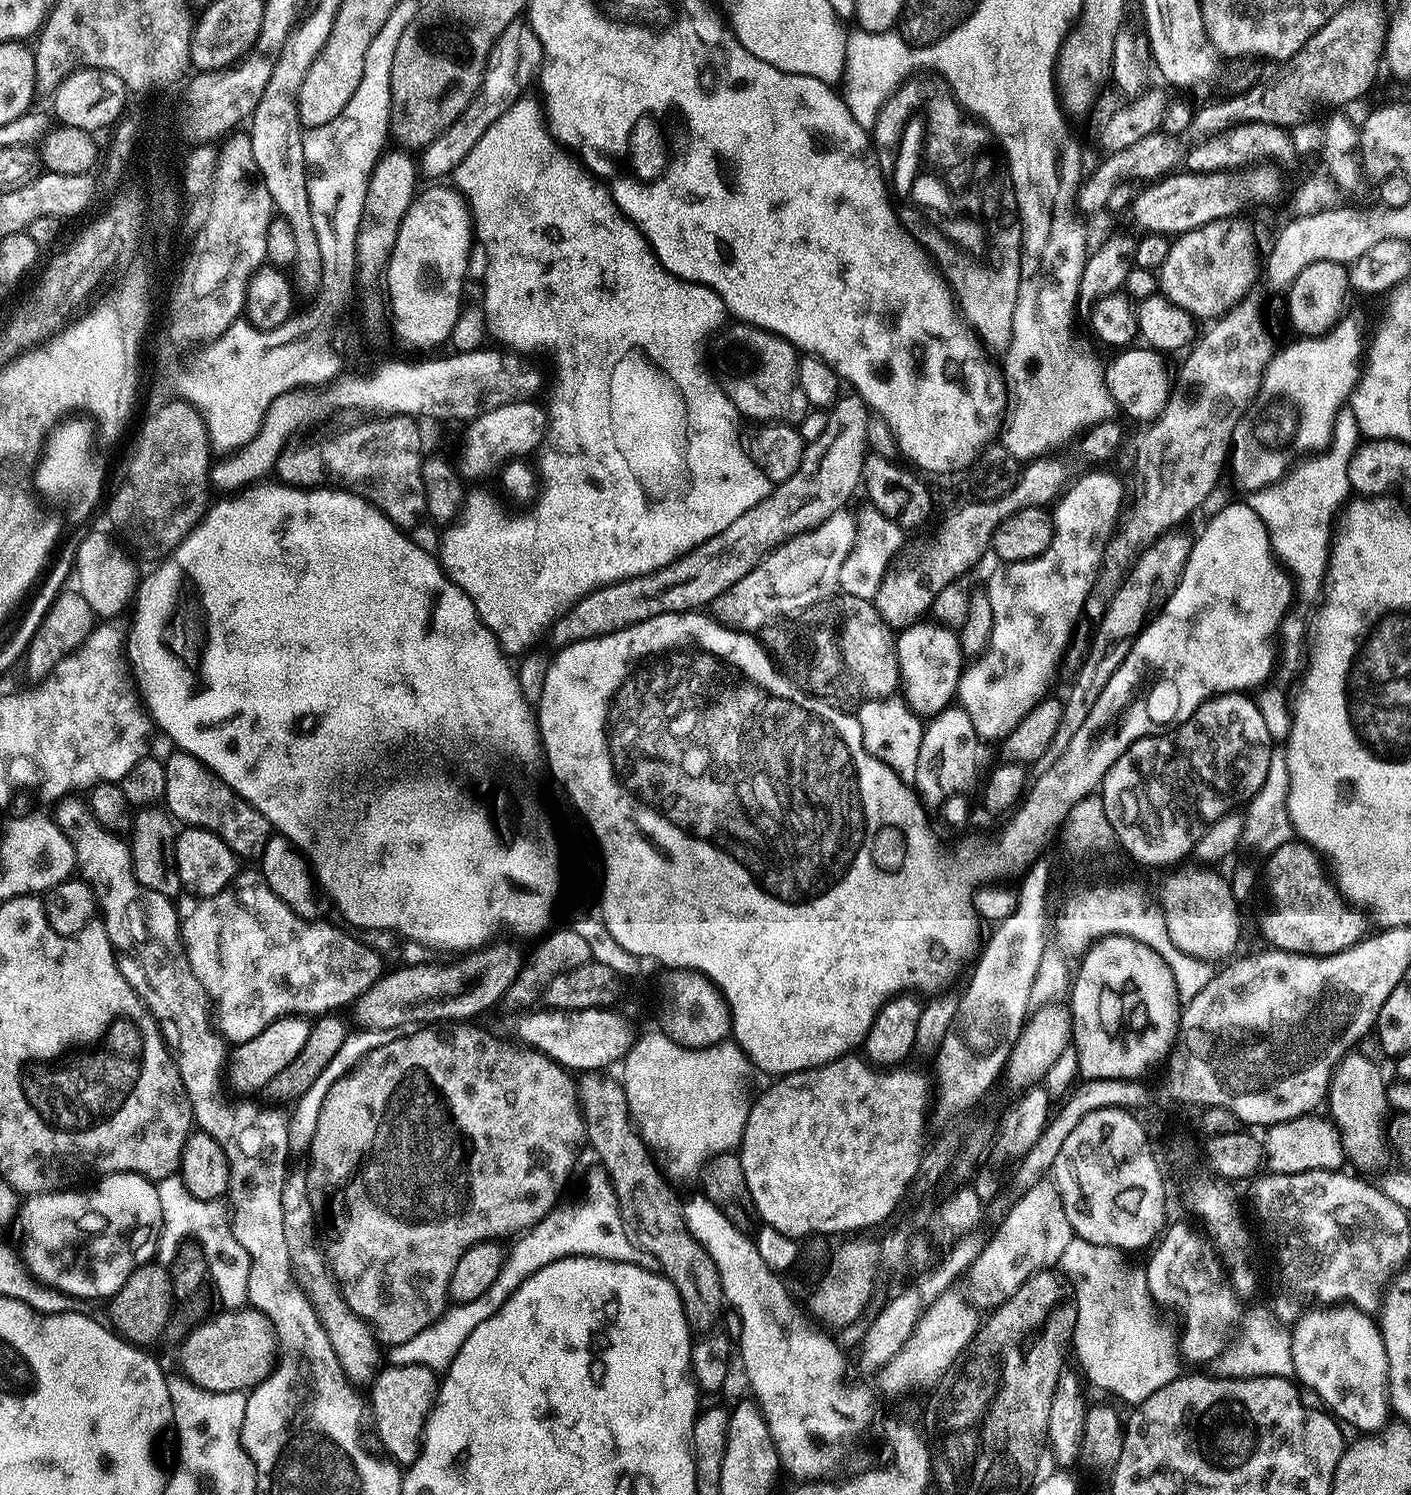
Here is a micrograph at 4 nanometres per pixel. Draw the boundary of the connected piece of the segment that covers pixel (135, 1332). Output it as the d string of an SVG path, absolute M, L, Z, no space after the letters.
M149 1262L136 1268L130 1278L114 1293L107 1301L108 1316L111 1327L119 1335L123 1336L129 1344L137 1346L152 1346L164 1335L167 1320L171 1318L174 1311L174 1293L172 1288L172 1273L167 1267Z

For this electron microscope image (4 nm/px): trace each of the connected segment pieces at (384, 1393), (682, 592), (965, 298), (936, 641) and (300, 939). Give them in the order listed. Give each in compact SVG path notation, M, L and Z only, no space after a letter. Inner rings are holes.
M397 1364L388 1366L377 1375L371 1385L370 1420L376 1423L380 1444L397 1465L407 1466L420 1457L424 1438L424 1421L436 1402L438 1376L424 1364Z
M853 392L841 395L827 413L821 437L805 445L798 470L775 485L762 502L744 511L725 530L666 567L650 575L609 584L584 596L571 611L555 621L550 637L558 642L557 645L563 646L617 632L659 613L686 612L705 607L744 578L773 549L791 537L817 527L843 509L854 492L859 491L862 482L862 466L868 454L866 426L872 416L865 401Z
M922 233L920 243L928 249L937 267L944 273L945 280L954 278L956 286L952 290L957 299L957 305L963 317L976 329L977 335L985 345L994 350L995 348L1007 349L1011 340L1012 318L1019 286L1020 254L1014 254L1014 248L1012 248L1012 260L1006 261L1006 270L994 274L990 270L980 268L980 264L974 260L960 258L959 252L956 252L951 244L945 243L944 239L936 233ZM948 268L952 272L944 272Z
M939 622L924 623L911 624L896 636L896 653L904 703L917 716L931 718L957 699L960 673L966 667L966 657L960 648L959 635L953 629Z
M254 871L245 874L237 875L234 883L225 888L223 892L216 896L209 896L201 899L200 904L187 917L182 920L182 927L180 930L180 939L184 941L184 953L188 955L188 961L192 967L192 973L198 978L198 982L204 987L204 994L208 997L211 1007L214 1009L214 1027L229 1045L235 1046L246 1042L250 1038L254 1038L258 1034L262 1034L262 1030L266 1030L266 1026L270 1026L275 1020L280 1020L284 1016L302 1016L305 1018L319 1018L325 1014L335 1013L336 1008L351 1005L358 997L374 982L379 979L385 971L386 966L380 961L380 956L368 944L363 944L360 940L355 940L351 936L351 931L343 932L340 928L335 928L332 924L323 924L323 919L304 920L299 917L278 896L267 884L266 880L261 878Z

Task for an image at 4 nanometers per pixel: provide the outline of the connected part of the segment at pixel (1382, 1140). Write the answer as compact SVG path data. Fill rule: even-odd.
M1358 1051L1348 1052L1337 1065L1328 1088L1326 1108L1329 1108L1327 1111L1332 1123L1340 1131L1345 1161L1349 1165L1353 1164L1357 1168L1353 1169L1360 1174L1383 1173L1383 1168L1394 1160L1386 1127L1390 1119L1386 1079L1380 1073L1379 1066Z

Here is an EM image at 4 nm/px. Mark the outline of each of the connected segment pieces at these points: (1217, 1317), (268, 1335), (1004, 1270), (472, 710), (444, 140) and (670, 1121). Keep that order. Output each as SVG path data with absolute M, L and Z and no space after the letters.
M1184 1222L1172 1223L1164 1230L1159 1237L1157 1244L1153 1247L1148 1264L1145 1263L1145 1276L1147 1278L1148 1292L1153 1301L1158 1304L1168 1302L1186 1314L1184 1324L1186 1330L1180 1334L1181 1353L1190 1360L1213 1360L1223 1351L1224 1336L1222 1332L1233 1322L1234 1314L1238 1308L1239 1299L1227 1283L1226 1272L1220 1262L1213 1246L1211 1246L1202 1236L1190 1228Z
M251 1306L222 1312L221 1316L216 1314L197 1324L185 1337L179 1349L182 1372L193 1384L211 1392L247 1393L261 1384L276 1367L276 1331L270 1318Z
M1038 1183L1017 1197L1009 1214L993 1229L987 1246L970 1267L968 1279L982 1301L998 1306L1034 1273L1057 1265L1073 1238L1061 1196L1051 1183Z
M258 482L249 486L237 494L229 495L227 498L220 498L216 505L209 507L203 513L203 517L191 533L168 556L155 565L156 568L148 577L146 575L139 581L134 597L134 608L136 604L136 618L130 626L131 636L144 638L144 630L148 630L148 636L154 636L154 624L162 642L166 648L176 654L178 658L184 658L190 666L190 674L194 676L196 692L176 692L180 700L178 708L164 708L164 714L155 721L155 727L160 728L176 743L177 749L183 750L203 761L213 772L218 773L250 806L254 806L263 816L272 823L273 829L282 835L292 844L302 849L304 856L310 861L314 869L314 876L326 891L332 895L332 900L340 904L340 912L356 928L381 928L384 932L401 932L408 942L427 944L429 949L445 948L452 954L467 954L473 950L479 950L493 943L496 933L496 924L500 924L500 912L496 912L496 920L488 920L488 787L484 785L484 772L488 769L488 740L492 744L504 744L508 752L532 752L532 748L542 748L540 736L532 736L532 728L538 723L537 713L533 705L529 703L523 694L523 688L519 684L517 669L511 664L509 653L501 648L496 640L496 635L485 626L482 618L476 612L474 602L464 591L459 588L440 566L439 559L432 556L420 544L411 540L409 533L391 520L384 512L380 512L360 496L342 494L341 489L336 486L327 488L297 488L279 482Z
M518 19L510 26L506 26L506 30L502 30L502 34L492 44L488 65L484 71L484 84L478 95L468 103L466 110L462 110L462 114L445 132L438 134L438 138L434 138L434 142L427 144L419 153L419 175L423 179L425 176L428 182L443 181L440 180L443 176L451 177L458 162L462 162L462 158L466 158L466 154L474 150L474 142L478 142L478 138L482 138L482 134L490 130L490 126L500 115L510 110L515 100L525 95L524 87L532 79L537 79L545 60L540 40L534 34L531 24Z
M652 1030L649 1036L641 1035L633 1044L622 1061L623 1068L622 1083L628 1099L629 1117L651 1151L658 1154L662 1164L664 1159L663 1167L669 1177L677 1176L680 1180L699 1177L709 1160L723 1152L739 1149L750 1107L748 1075L754 1072L739 1044L723 1042L709 1048L683 1048L659 1030Z

